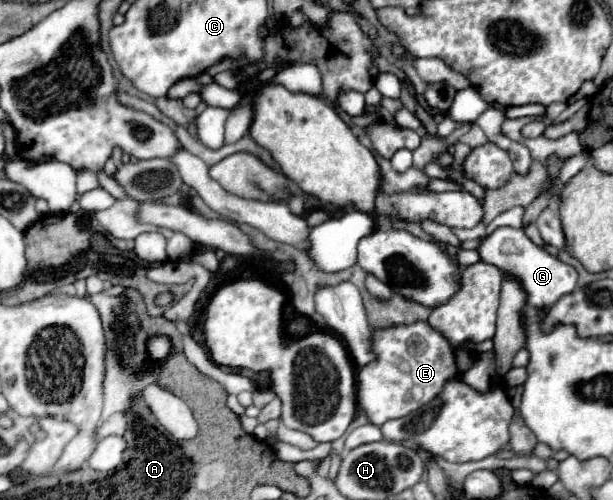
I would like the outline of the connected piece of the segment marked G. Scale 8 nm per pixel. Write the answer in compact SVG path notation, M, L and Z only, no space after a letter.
M497 228L493 234L481 240L479 248L479 260L485 264L497 266L505 276L517 280L527 296L525 304L531 308L547 308L553 306L561 296L571 294L577 286L577 272L573 266L563 264L537 244L533 244L523 228Z

